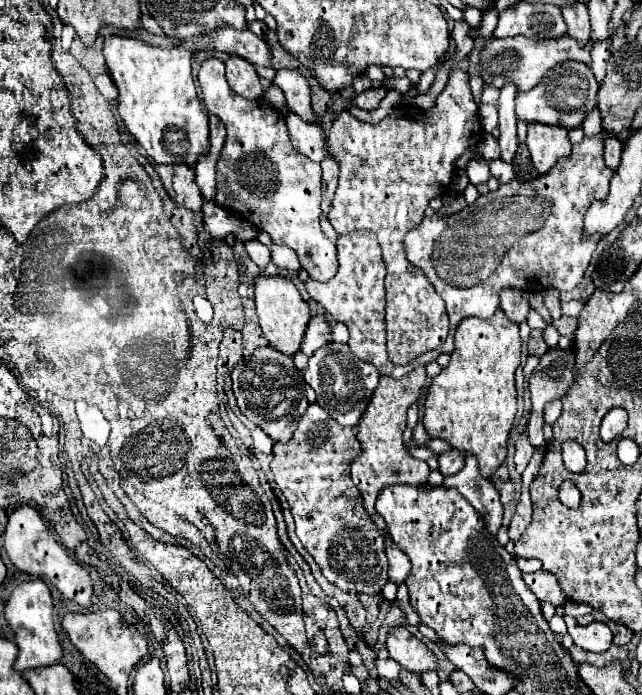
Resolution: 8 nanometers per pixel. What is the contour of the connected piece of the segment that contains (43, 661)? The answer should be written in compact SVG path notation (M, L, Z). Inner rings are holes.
M34 579L34 581L26 581L20 583L6 605L6 621L10 623L10 627L16 633L16 645L18 645L18 659L14 663L16 671L26 671L26 669L34 669L34 667L44 667L44 665L54 665L60 657L62 657L62 647L58 643L58 635L54 629L54 619L52 619L52 595L48 585L42 579Z

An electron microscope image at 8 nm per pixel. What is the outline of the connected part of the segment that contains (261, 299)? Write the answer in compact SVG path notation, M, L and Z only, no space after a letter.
M260 275L256 279L256 311L258 311L258 319L260 319L260 327L264 337L268 339L268 343L288 355L294 357L300 351L300 343L302 343L302 335L306 331L306 323L310 321L310 307L308 303L300 297L298 289L294 287L292 281L276 275L276 277L266 277Z

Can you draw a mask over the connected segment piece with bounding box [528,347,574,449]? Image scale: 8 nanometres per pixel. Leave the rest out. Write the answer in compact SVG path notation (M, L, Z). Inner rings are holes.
M558 347L548 349L548 353L540 359L538 369L530 377L530 393L532 393L532 417L528 423L528 437L532 447L546 449L544 441L544 405L552 399L562 399L568 387L574 381L574 353L562 351ZM566 357L566 361L562 361Z

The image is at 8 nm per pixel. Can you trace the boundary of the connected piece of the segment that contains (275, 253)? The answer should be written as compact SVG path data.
M272 245L270 247L270 259L278 269L286 269L286 271L300 271L300 263L296 253L290 247L284 245Z

